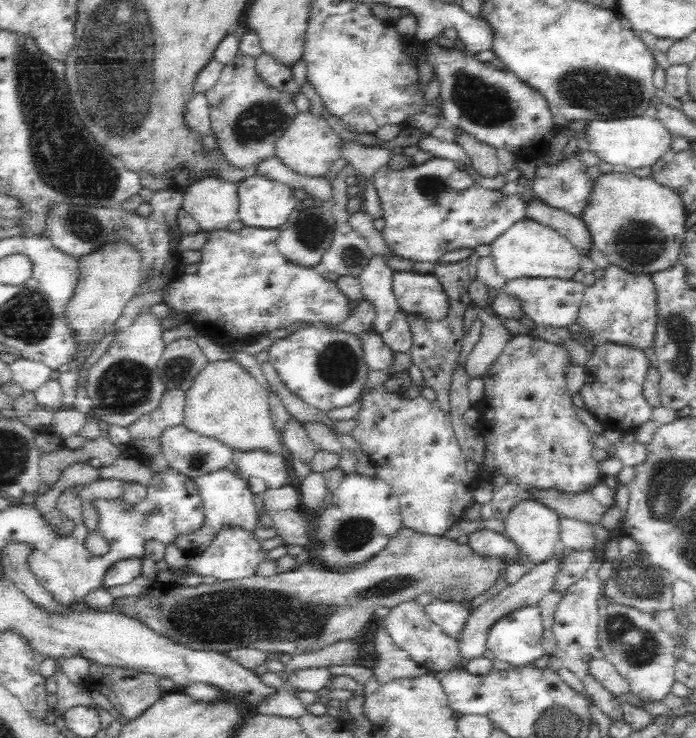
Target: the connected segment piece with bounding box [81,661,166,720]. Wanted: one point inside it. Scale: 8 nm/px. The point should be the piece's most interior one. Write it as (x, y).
(131, 692)

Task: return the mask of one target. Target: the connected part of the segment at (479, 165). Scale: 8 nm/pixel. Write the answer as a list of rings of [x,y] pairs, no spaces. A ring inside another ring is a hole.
[[[458,132],[457,143],[471,158],[470,164],[478,174],[486,176],[486,178],[494,178],[503,171],[499,168],[497,150],[493,146],[480,142],[471,134],[464,132]]]

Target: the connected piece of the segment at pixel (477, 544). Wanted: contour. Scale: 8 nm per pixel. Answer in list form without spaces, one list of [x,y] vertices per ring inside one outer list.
[[[478,530],[469,535],[468,545],[473,547],[477,555],[502,557],[507,554],[508,558],[514,559],[521,556],[518,546],[502,534],[496,534],[492,530]]]

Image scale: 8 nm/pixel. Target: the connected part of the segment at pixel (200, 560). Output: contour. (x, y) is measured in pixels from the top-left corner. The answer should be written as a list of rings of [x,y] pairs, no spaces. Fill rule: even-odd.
[[[224,527],[208,548],[202,552],[189,557],[186,568],[192,573],[200,576],[214,576],[217,581],[229,581],[234,579],[248,578],[257,575],[259,564],[266,560],[268,550],[263,549],[261,541],[244,528],[241,527]]]

